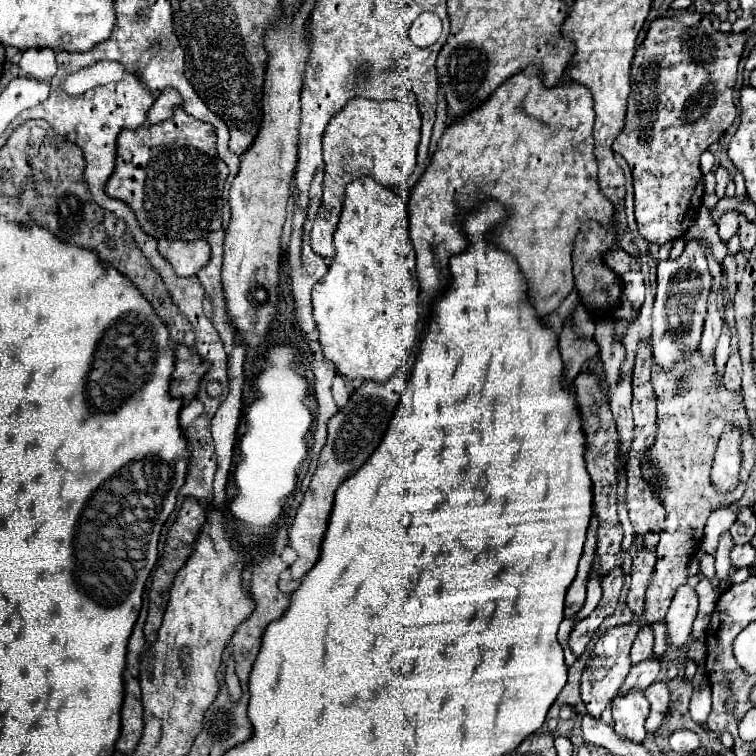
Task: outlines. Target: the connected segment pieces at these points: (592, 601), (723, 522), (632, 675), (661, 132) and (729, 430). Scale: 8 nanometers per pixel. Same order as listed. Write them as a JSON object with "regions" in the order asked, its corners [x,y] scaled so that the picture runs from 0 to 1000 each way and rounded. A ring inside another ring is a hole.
{"regions":[[[[783,755],[776,770],[776,786],[772,802],[763,811],[763,823],[779,815],[786,804],[791,802],[796,790],[795,767],[790,762],[790,755]]],[[[947,675],[947,677],[942,677],[931,698],[927,725],[934,728],[937,733],[946,735],[952,706],[958,701],[963,701],[966,693],[971,693],[971,688],[974,688],[974,675]]],[[[860,870],[860,873],[852,873],[852,876],[836,881],[831,894],[828,894],[828,899],[825,899],[825,905],[817,913],[817,921],[831,918],[833,913],[852,913],[852,910],[857,910],[868,899],[870,889],[873,889],[870,870]]],[[[892,13],[886,21],[862,26],[854,53],[844,61],[836,79],[831,151],[825,172],[810,190],[810,198],[831,214],[839,235],[841,259],[841,296],[852,317],[881,323],[902,315],[918,296],[931,259],[931,241],[926,228],[926,204],[937,198],[971,161],[971,111],[976,101],[976,82],[984,66],[984,45],[955,45],[944,40],[937,19],[915,13]]],[[[963,561],[947,595],[947,608],[942,616],[942,638],[950,648],[968,648],[976,638],[979,622],[979,569],[974,561]]]]}

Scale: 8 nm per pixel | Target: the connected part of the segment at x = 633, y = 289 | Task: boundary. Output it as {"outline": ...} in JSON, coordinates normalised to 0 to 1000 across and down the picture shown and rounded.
{"outline":[[[828,360],[823,362],[823,376],[825,376],[825,392],[831,394],[833,405],[847,415],[847,405],[852,399],[852,376],[849,376],[849,362],[847,360]]]}

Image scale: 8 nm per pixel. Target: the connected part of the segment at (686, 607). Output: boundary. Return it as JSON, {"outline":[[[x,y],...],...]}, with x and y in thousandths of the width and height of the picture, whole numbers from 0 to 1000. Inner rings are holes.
{"outline":[[[899,775],[881,812],[881,828],[884,828],[884,841],[889,854],[902,857],[910,849],[921,810],[923,810],[923,788],[918,778]]]}

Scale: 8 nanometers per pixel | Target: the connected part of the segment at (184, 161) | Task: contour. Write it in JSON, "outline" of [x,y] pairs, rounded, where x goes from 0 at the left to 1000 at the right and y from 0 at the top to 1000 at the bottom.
{"outline":[[[233,140],[230,153],[212,164],[159,175],[153,220],[138,251],[146,262],[156,262],[177,278],[185,302],[196,312],[222,317],[272,317],[275,307],[286,307],[294,299],[294,251],[299,233],[302,220],[286,204],[286,177],[280,164],[265,161],[243,148],[241,140]]]}

